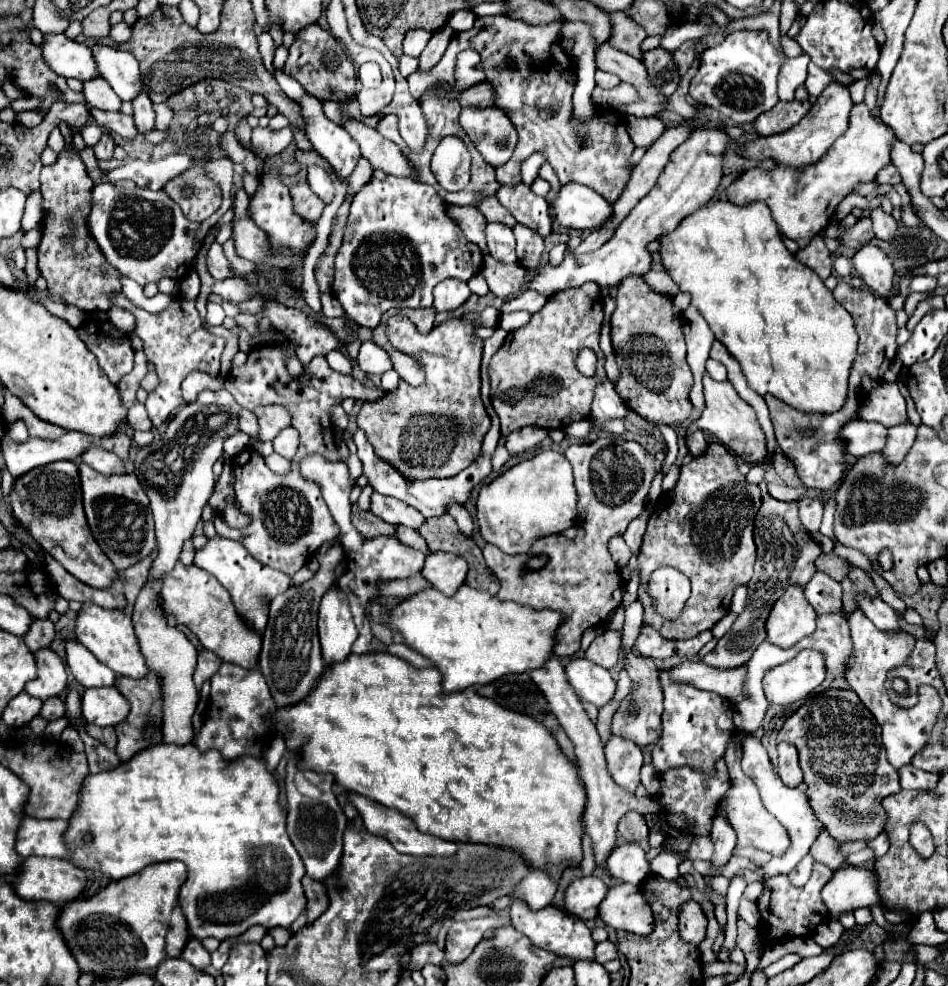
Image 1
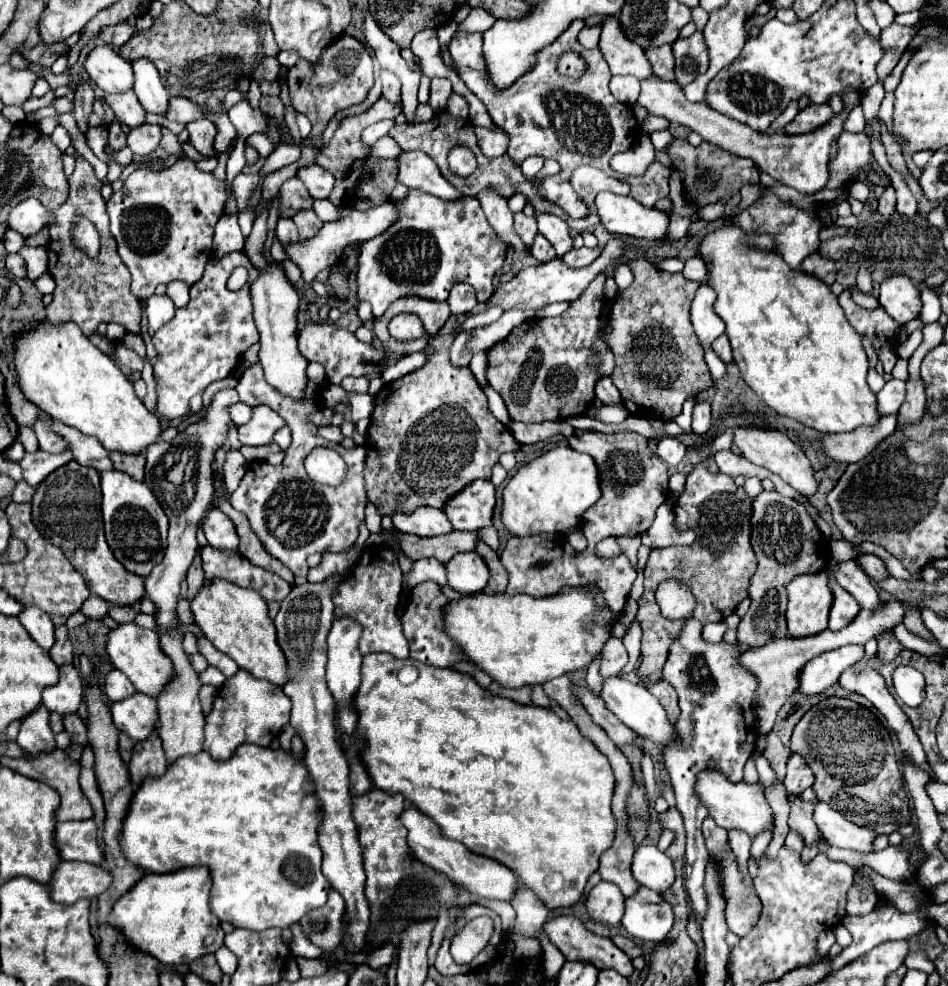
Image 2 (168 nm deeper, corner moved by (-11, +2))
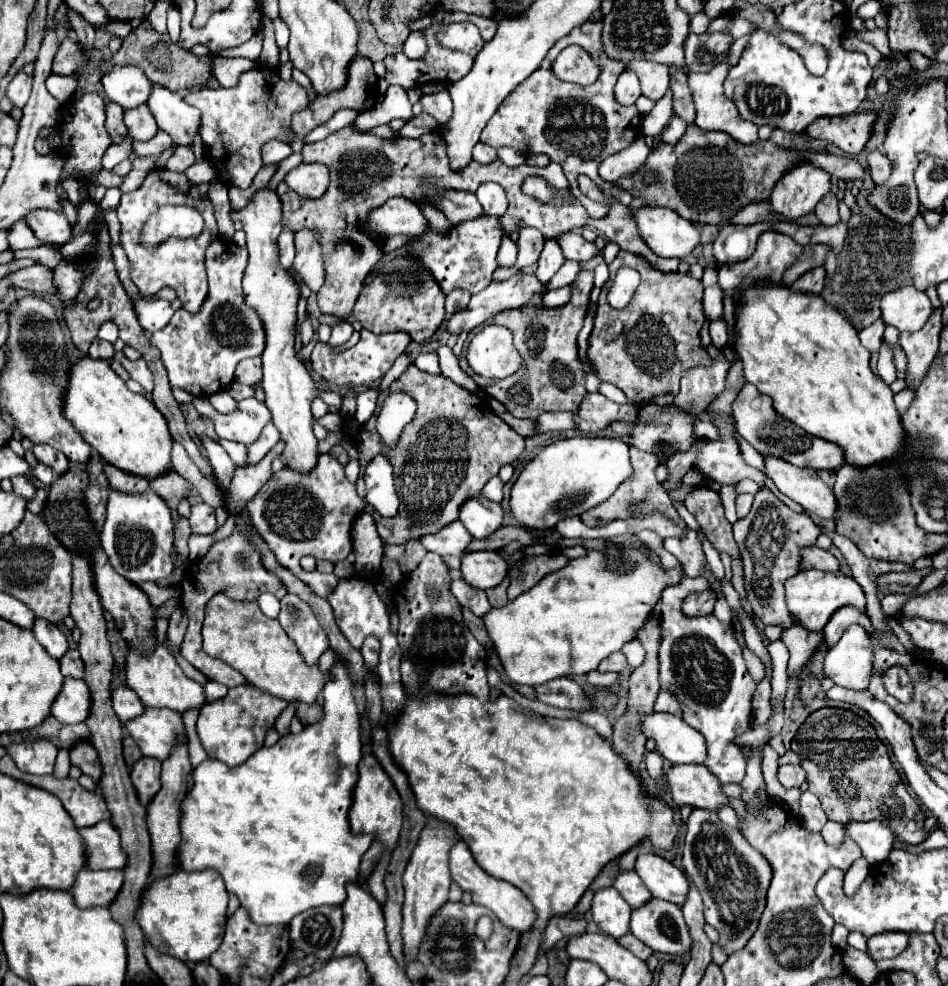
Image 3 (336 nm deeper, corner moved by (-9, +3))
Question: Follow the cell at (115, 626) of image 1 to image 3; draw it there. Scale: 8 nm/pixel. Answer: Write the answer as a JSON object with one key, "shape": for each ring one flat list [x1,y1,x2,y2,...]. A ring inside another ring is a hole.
{"shape":[[159,617,155,624,155,637,159,641,157,649,149,657,141,657,141,655,135,653,135,649,129,649,127,665,125,665,127,685,139,695,139,699,145,703,145,707,157,707,157,709,165,707,165,709,177,711,181,715,189,709,201,709,207,703,205,691,199,683,185,677,185,673,177,665,175,657,165,649,165,645,163,645,165,633,167,633,167,619]]}

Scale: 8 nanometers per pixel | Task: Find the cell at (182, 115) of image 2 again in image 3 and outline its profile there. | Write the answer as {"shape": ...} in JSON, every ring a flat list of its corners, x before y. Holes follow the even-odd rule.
{"shape":[[265,65,241,73,239,83,229,89,191,89,185,95,185,101,195,105,203,115,201,139,205,147,213,151,207,153,207,159,219,171,219,181,225,185,235,185,239,189,247,189,253,183,257,171,263,167,261,149,267,141,293,141,291,117,297,111,305,109,309,103,307,91,295,79,283,81,279,77,279,69]]}

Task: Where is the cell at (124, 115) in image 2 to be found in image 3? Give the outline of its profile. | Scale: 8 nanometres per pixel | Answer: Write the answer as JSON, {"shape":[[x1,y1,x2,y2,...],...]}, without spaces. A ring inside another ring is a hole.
{"shape":[[141,105,139,109,125,111,125,125,127,125,129,137,133,141,149,141,159,131,159,127,157,127,147,105]]}

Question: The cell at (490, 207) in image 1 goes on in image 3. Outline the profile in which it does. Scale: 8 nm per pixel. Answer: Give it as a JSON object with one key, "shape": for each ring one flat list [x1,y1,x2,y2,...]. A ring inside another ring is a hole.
{"shape":[[521,229,519,241,517,241,519,257,517,257,515,267,523,269,523,267,535,265,539,255,541,255,541,251,543,251,543,245,545,245,545,237,539,231,535,231,535,229]]}

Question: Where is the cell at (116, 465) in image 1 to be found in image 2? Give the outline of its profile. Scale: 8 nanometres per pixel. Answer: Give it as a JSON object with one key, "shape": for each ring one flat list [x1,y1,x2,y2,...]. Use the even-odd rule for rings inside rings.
{"shape":[[55,422,53,430,57,430,57,434,61,434,61,436,65,436,65,440,69,442,69,448,73,450,75,460,81,466,91,466,99,472,113,470,113,462,109,458,109,452,101,446,101,442,97,438,81,434,79,430,65,426,61,422]]}

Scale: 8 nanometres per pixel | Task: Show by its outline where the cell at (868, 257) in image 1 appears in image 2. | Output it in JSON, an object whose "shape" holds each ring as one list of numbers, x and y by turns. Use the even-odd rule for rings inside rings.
{"shape":[[903,274,889,276,881,282,879,304,893,316,899,324,905,324,913,318,919,318,921,298,919,290,911,284,911,280]]}

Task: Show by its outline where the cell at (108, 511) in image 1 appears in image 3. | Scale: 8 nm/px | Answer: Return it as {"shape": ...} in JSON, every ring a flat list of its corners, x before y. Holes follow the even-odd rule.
{"shape":[[111,491,101,541,113,569,131,583,159,583,173,571,173,517,167,503,155,491,149,491,147,495,125,495]]}

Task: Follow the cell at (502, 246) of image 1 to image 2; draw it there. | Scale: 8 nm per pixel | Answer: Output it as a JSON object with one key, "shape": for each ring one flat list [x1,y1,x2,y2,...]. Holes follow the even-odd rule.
{"shape":[[481,192,477,194,477,200,481,202,481,208,489,220,489,224,493,226,495,234,509,244,511,250,515,252,527,252,525,244,521,242,521,238,517,236,515,228,513,228,513,212,507,206,507,198,501,198,501,194,495,192]]}

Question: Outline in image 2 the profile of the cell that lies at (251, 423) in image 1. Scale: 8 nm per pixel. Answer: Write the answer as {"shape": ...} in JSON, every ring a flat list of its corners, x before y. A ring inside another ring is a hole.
{"shape":[[245,402,233,404,233,406,231,406,231,420,233,420,237,426,249,422,249,420,251,420,251,406,245,404]]}

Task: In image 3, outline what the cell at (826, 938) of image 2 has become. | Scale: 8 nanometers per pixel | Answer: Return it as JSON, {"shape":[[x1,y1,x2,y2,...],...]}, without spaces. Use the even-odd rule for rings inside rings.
{"shape":[[835,925,835,929,833,929,833,937,831,937,833,947,837,947,837,949,845,949,845,947,847,947,847,935,849,935,849,931,847,931,843,925]]}

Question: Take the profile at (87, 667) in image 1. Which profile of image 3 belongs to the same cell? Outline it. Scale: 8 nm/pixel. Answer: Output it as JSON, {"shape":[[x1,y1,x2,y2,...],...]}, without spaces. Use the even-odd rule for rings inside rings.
{"shape":[[119,687,113,691,113,709,121,723,127,723,139,715,143,715,145,705,139,701,137,693,129,687]]}

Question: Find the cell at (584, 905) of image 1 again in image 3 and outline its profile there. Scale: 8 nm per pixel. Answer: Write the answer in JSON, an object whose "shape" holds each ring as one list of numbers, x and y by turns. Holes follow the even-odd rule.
{"shape":[[615,887,601,889,599,893,595,893,591,913,597,927,603,933,611,935,613,939,619,939,629,933,629,919,631,919,629,905,623,901,623,897,617,893]]}

